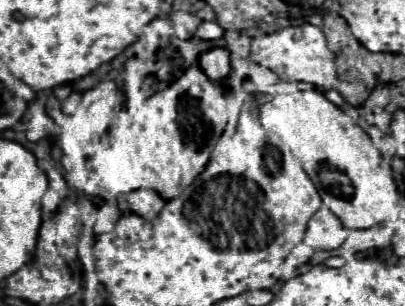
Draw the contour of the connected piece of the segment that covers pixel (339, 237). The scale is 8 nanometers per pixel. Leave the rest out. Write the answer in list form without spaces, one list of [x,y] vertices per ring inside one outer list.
[[[326,207],[318,209],[308,221],[304,241],[316,251],[338,249],[348,237],[348,229]]]

